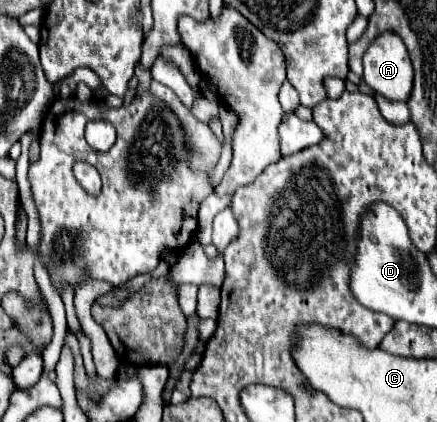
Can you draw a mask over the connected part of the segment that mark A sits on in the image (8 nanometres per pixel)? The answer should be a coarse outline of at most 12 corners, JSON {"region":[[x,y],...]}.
{"region":[[381,34],[363,56],[363,80],[407,102],[413,66],[401,38]]}

